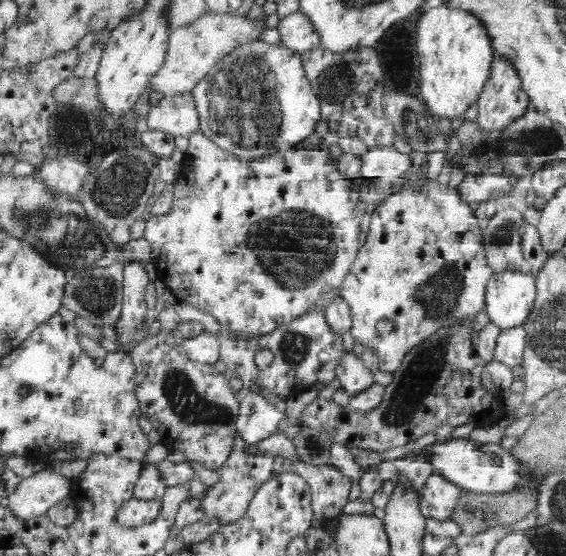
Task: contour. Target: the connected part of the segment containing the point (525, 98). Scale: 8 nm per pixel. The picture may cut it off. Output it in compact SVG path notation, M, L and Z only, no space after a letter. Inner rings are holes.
M496 54L493 60L491 76L481 91L477 101L477 122L485 129L500 130L521 117L530 107L529 96L523 89L523 81L515 65L503 54Z

